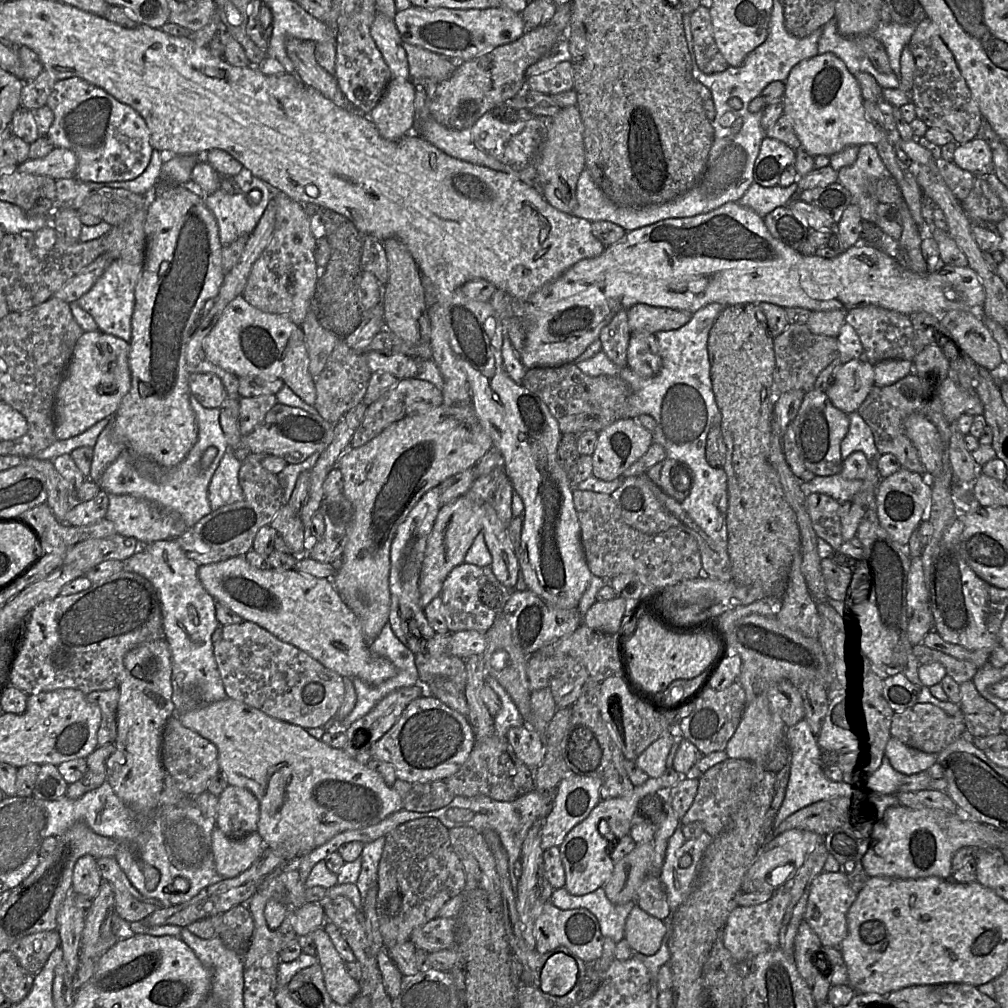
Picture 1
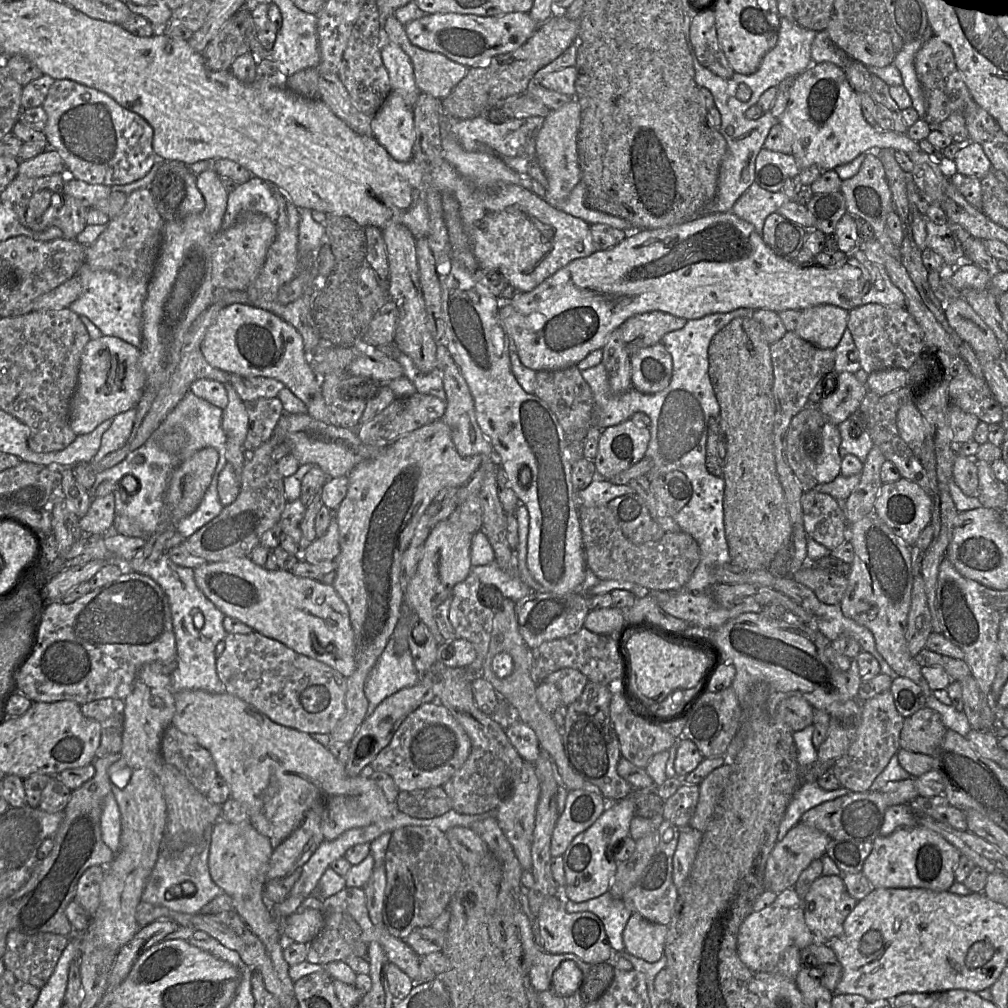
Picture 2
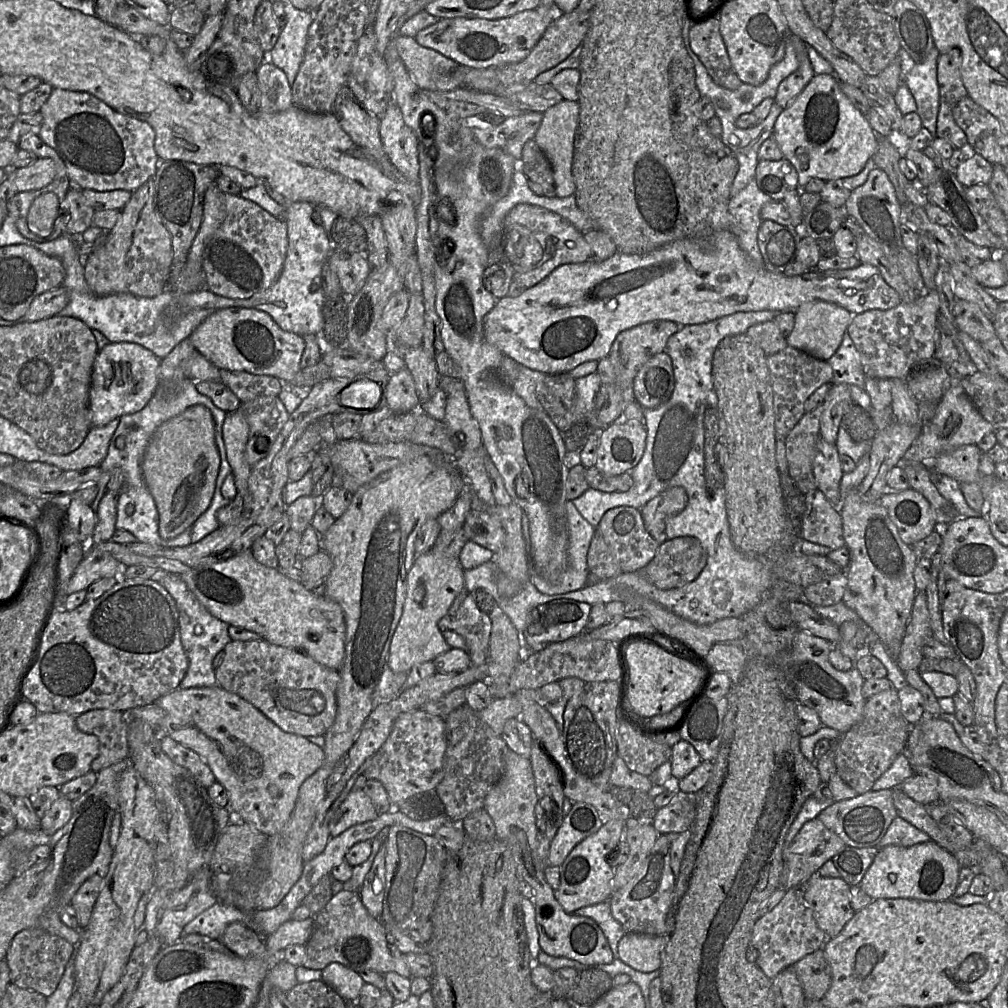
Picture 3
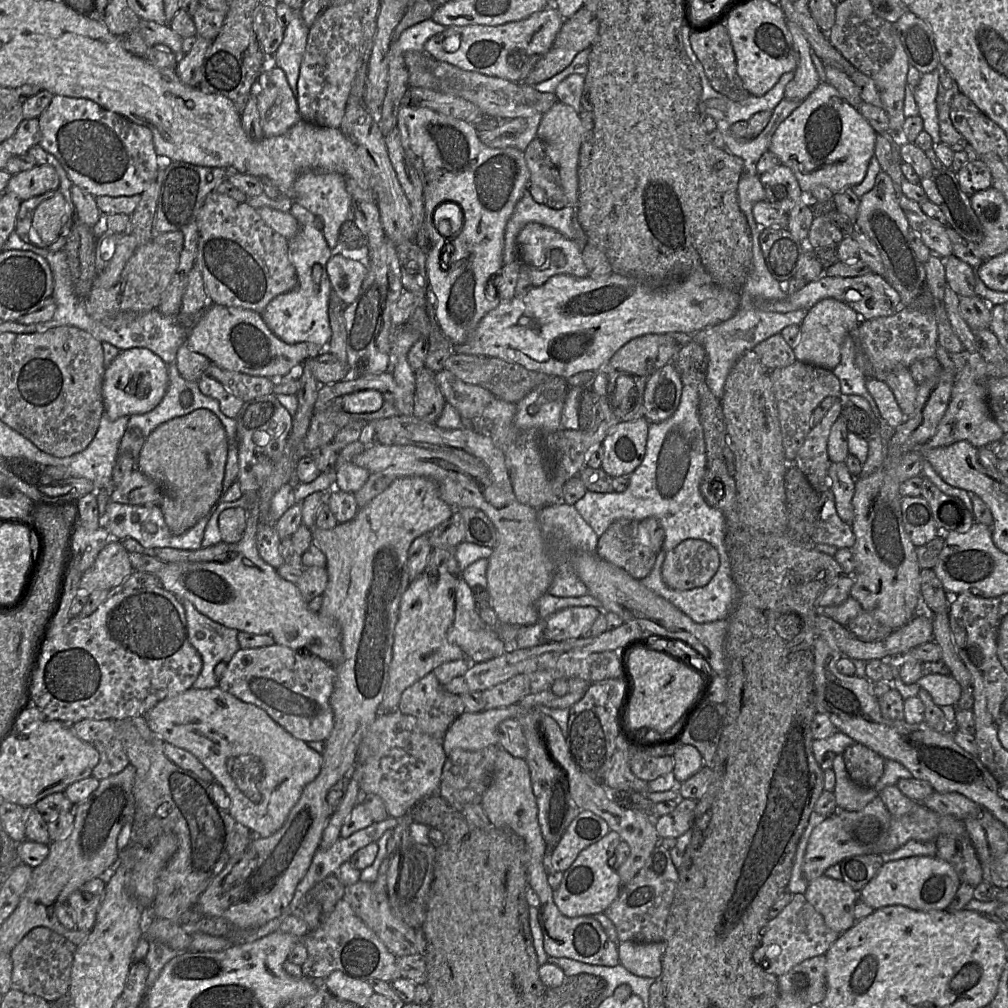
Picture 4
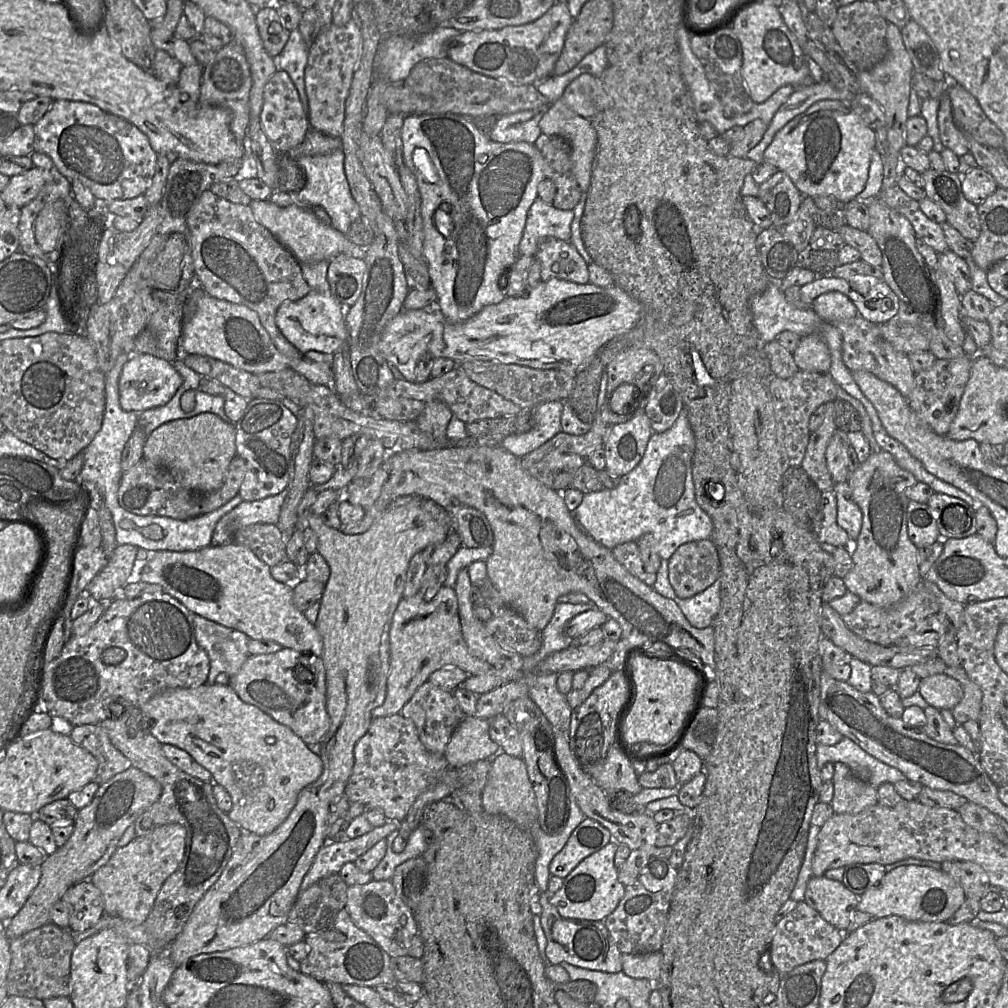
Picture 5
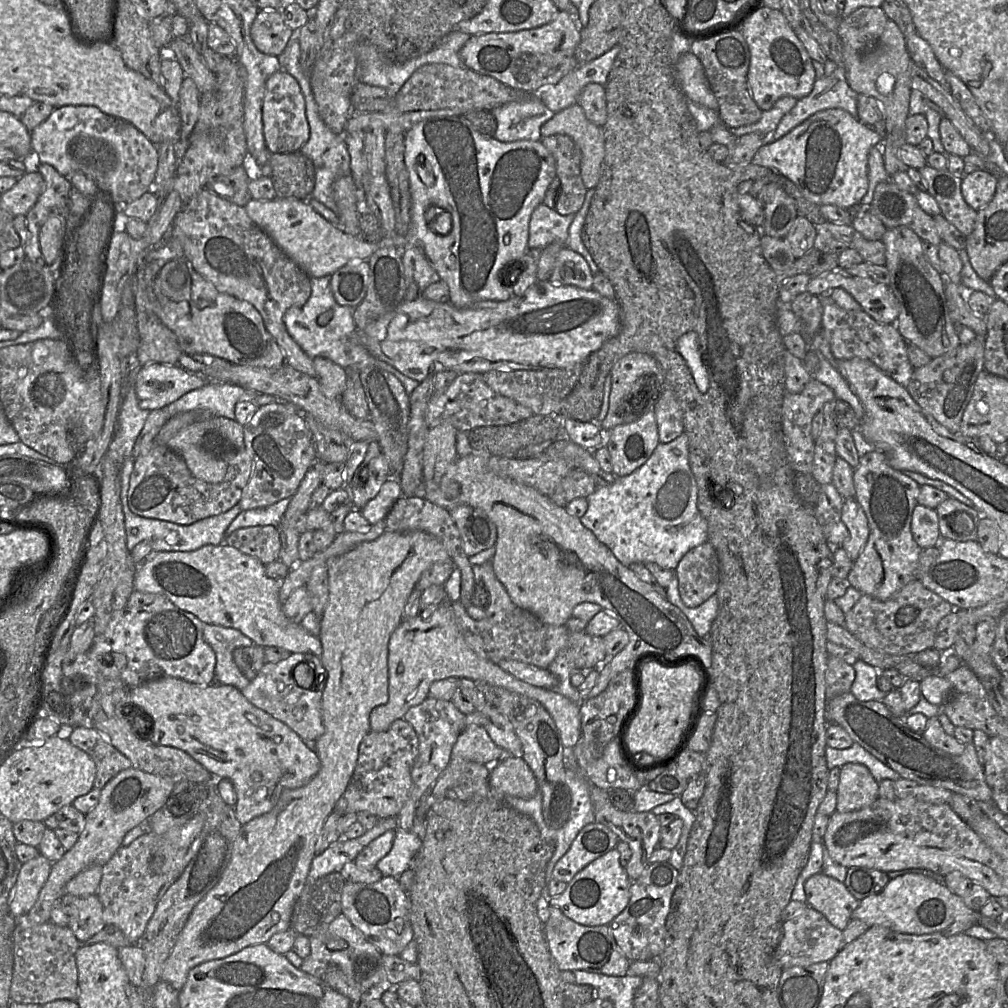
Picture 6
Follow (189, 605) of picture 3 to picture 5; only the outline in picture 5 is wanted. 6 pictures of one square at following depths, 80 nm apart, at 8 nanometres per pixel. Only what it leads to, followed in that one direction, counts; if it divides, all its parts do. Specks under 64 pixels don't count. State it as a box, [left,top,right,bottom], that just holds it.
[194,615,249,684]

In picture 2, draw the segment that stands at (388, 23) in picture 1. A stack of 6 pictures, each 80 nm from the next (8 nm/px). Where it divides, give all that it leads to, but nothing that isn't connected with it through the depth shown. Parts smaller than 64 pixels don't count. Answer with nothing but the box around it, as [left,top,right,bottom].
[380,27,421,108]

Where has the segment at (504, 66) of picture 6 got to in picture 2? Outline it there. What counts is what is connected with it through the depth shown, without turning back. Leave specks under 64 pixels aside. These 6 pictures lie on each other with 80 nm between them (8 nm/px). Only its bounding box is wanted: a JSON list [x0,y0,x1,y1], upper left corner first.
[405,12,539,68]

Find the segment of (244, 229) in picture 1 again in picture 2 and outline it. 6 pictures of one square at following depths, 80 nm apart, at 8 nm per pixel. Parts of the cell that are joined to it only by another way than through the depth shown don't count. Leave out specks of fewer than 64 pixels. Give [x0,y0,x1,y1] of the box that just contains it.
[221,176,278,230]

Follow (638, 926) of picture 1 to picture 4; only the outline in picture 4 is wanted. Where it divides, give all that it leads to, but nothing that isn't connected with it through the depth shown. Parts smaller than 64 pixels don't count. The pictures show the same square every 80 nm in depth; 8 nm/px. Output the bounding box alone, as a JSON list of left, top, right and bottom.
[618,941,663,980]

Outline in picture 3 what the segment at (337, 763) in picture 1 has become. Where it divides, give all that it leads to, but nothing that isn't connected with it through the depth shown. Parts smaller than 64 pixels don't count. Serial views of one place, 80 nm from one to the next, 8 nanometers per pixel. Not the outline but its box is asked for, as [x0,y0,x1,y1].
[156,686,378,837]

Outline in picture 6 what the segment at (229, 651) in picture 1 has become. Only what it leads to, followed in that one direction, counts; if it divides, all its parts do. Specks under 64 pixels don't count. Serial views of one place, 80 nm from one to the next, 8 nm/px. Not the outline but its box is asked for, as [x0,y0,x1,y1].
[240,653,327,741]

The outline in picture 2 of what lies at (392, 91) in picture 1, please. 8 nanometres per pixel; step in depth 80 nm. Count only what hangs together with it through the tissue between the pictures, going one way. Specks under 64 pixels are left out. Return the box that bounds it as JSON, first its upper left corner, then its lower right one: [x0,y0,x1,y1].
[371,91,415,163]

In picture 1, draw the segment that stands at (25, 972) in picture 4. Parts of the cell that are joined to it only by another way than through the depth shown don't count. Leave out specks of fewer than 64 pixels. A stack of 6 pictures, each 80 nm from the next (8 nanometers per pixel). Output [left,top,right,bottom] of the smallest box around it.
[8,931,60,975]

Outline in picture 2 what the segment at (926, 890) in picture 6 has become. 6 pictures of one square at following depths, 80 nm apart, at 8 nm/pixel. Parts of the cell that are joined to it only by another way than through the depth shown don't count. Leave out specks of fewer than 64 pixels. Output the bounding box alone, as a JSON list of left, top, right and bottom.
[862,826,960,891]

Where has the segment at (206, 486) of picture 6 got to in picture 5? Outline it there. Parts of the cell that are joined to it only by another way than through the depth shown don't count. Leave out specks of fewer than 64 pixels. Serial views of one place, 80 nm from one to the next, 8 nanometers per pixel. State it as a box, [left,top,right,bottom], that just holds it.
[118,456,245,520]

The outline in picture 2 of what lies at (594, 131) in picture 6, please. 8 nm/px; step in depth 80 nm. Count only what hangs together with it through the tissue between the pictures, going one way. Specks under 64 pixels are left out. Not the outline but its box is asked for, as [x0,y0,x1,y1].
[535,99,581,206]

